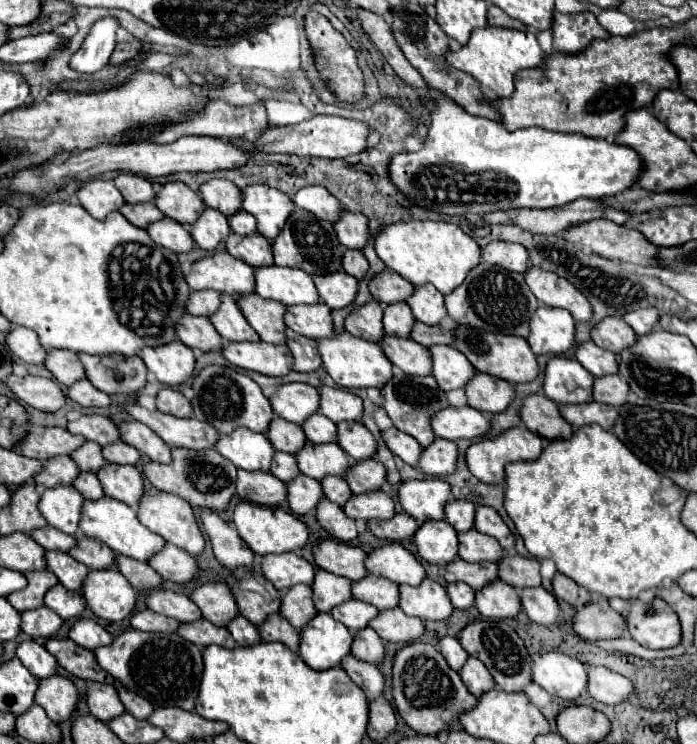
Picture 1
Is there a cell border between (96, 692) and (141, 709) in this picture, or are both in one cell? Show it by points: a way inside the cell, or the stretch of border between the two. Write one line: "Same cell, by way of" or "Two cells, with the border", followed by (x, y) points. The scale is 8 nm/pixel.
Two cells, with the border (114, 685), (117, 688), (117, 691), (119, 692), (119, 697), (121, 698), (123, 705), (125, 706), (126, 712)

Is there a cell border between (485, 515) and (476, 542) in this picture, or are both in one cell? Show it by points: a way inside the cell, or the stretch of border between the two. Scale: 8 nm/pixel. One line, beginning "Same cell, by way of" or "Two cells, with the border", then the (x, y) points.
Two cells, with the border (475, 528), (479, 533), (495, 538), (499, 541), (500, 546), (508, 552)

